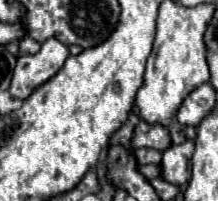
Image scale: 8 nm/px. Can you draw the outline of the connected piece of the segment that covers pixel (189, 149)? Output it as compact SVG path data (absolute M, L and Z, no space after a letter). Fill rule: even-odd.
M186 141L182 145L172 145L162 155L162 177L174 185L186 185L190 181L190 159L194 153L194 143Z

